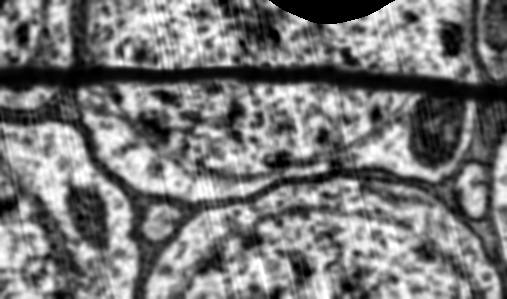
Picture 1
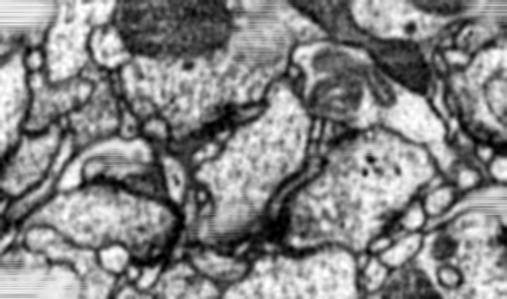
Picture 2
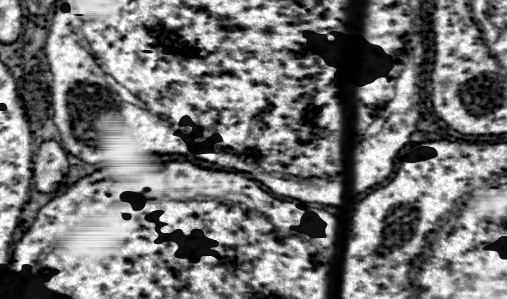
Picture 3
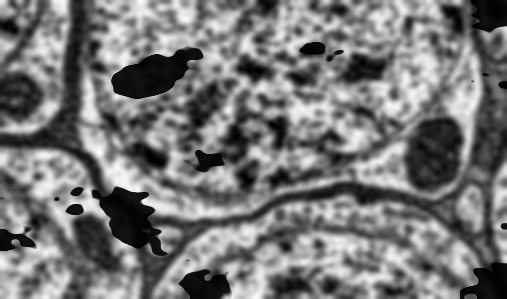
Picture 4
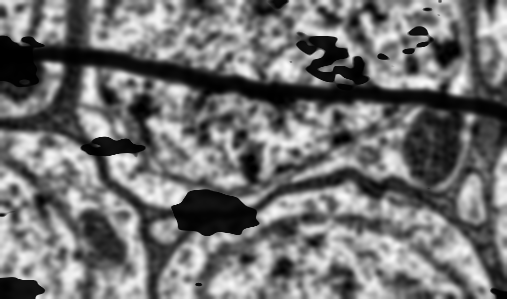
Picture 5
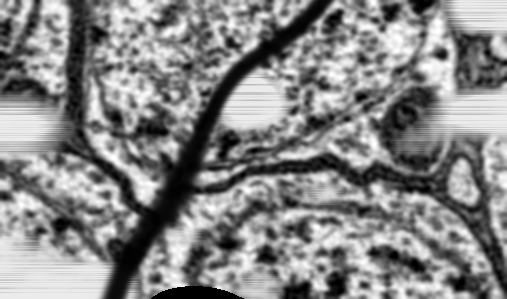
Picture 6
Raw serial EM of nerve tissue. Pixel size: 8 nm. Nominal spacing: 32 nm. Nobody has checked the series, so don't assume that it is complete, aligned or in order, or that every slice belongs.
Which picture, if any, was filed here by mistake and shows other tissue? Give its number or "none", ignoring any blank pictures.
2

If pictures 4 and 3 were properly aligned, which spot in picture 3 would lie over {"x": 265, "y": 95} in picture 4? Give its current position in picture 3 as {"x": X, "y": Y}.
{"x": 285, "y": 76}

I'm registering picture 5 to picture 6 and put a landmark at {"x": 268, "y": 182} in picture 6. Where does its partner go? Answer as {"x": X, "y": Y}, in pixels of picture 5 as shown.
{"x": 293, "y": 203}

